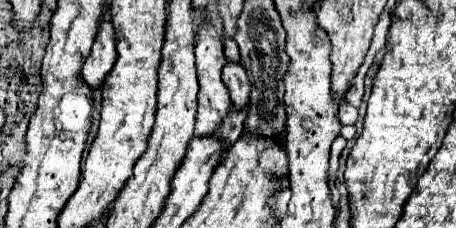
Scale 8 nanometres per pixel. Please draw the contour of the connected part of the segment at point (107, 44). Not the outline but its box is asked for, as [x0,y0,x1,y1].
[83,20,115,90]

